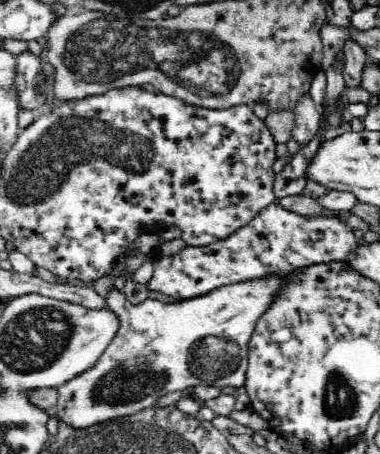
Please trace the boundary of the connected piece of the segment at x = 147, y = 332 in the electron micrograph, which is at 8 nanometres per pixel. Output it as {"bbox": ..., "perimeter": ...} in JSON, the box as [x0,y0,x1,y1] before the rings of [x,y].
{"bbox":[55,266,306,429],"perimeter":[[[299,266],[298,269],[291,269],[290,271],[277,271],[276,273],[275,273],[275,271],[273,271],[273,272],[267,273],[265,276],[255,277],[254,279],[235,281],[233,284],[228,284],[225,286],[220,286],[219,288],[215,288],[211,292],[204,294],[203,296],[196,296],[195,298],[188,298],[188,299],[178,299],[177,302],[175,302],[175,303],[165,303],[165,302],[159,301],[157,299],[147,298],[143,302],[141,302],[137,305],[133,305],[133,304],[131,304],[131,302],[129,300],[127,300],[127,298],[125,297],[125,293],[123,293],[123,291],[117,290],[117,287],[111,288],[111,290],[109,290],[109,292],[107,292],[107,294],[105,294],[104,301],[105,301],[105,304],[107,307],[109,307],[110,309],[113,309],[113,311],[115,311],[117,313],[117,315],[119,315],[119,317],[121,317],[121,328],[119,328],[119,331],[117,332],[117,336],[115,336],[115,338],[113,338],[113,342],[111,344],[109,344],[109,348],[107,348],[107,350],[105,350],[104,354],[101,355],[100,359],[97,360],[97,362],[93,365],[93,368],[89,368],[89,370],[82,372],[80,376],[77,376],[76,378],[73,378],[72,380],[69,380],[69,382],[66,383],[63,387],[59,387],[57,389],[60,396],[58,399],[58,404],[55,407],[55,409],[57,411],[56,418],[59,420],[65,420],[66,422],[68,422],[68,424],[70,426],[74,426],[74,428],[83,429],[83,428],[87,428],[87,426],[93,426],[93,424],[97,424],[97,422],[105,422],[107,420],[111,420],[113,418],[119,417],[119,416],[131,416],[131,415],[138,414],[140,411],[145,410],[145,408],[150,408],[151,406],[153,406],[153,404],[155,404],[155,402],[159,402],[159,400],[161,400],[161,398],[163,398],[163,396],[167,396],[168,392],[173,392],[173,393],[175,393],[177,391],[181,391],[181,392],[188,391],[189,392],[194,387],[197,387],[197,386],[216,387],[219,389],[225,388],[225,386],[231,386],[234,388],[244,386],[244,382],[247,379],[247,370],[249,370],[249,353],[247,353],[248,348],[249,348],[248,344],[249,344],[249,340],[251,340],[251,338],[253,336],[253,332],[255,332],[255,328],[257,328],[257,322],[259,322],[259,318],[261,318],[261,316],[264,316],[265,312],[267,312],[267,310],[269,310],[269,308],[271,308],[271,306],[273,306],[273,302],[275,302],[275,300],[277,300],[277,298],[279,298],[279,292],[281,292],[281,290],[283,290],[283,288],[285,288],[285,286],[287,286],[287,284],[289,284],[289,282],[291,282],[291,278],[293,278],[293,276],[296,276],[297,279],[300,279],[301,267],[306,267],[306,266]]]}

